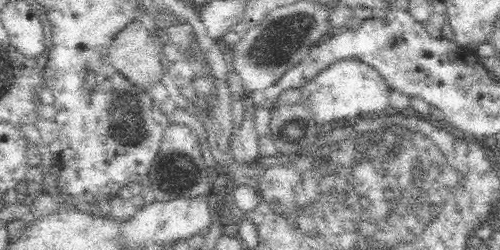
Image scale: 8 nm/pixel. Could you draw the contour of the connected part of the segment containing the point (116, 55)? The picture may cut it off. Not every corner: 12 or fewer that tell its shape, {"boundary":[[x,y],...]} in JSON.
{"boundary":[[123,26],[108,48],[110,63],[145,89],[164,66],[150,30]]}

